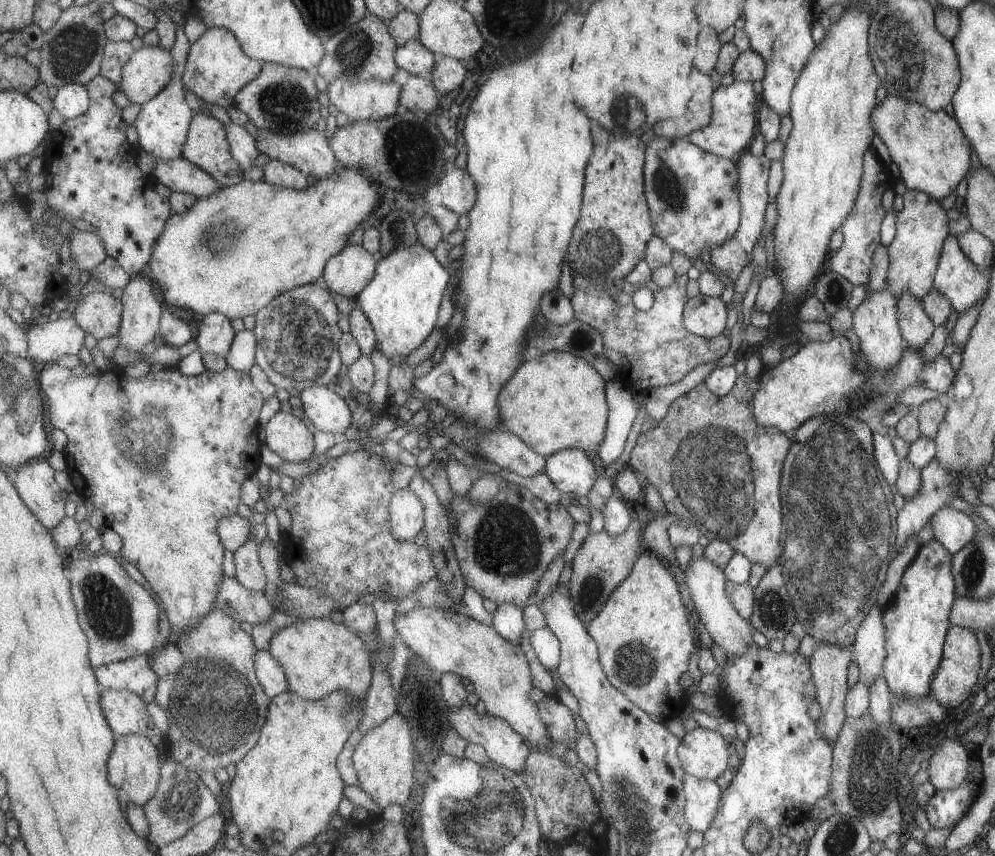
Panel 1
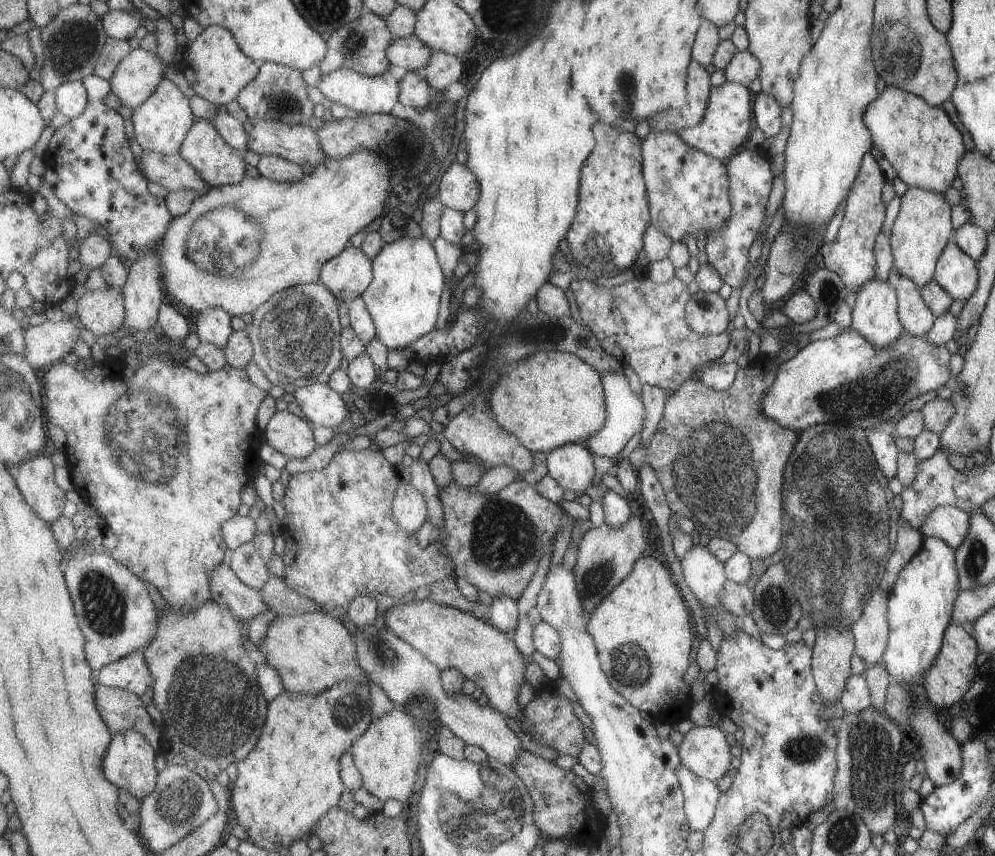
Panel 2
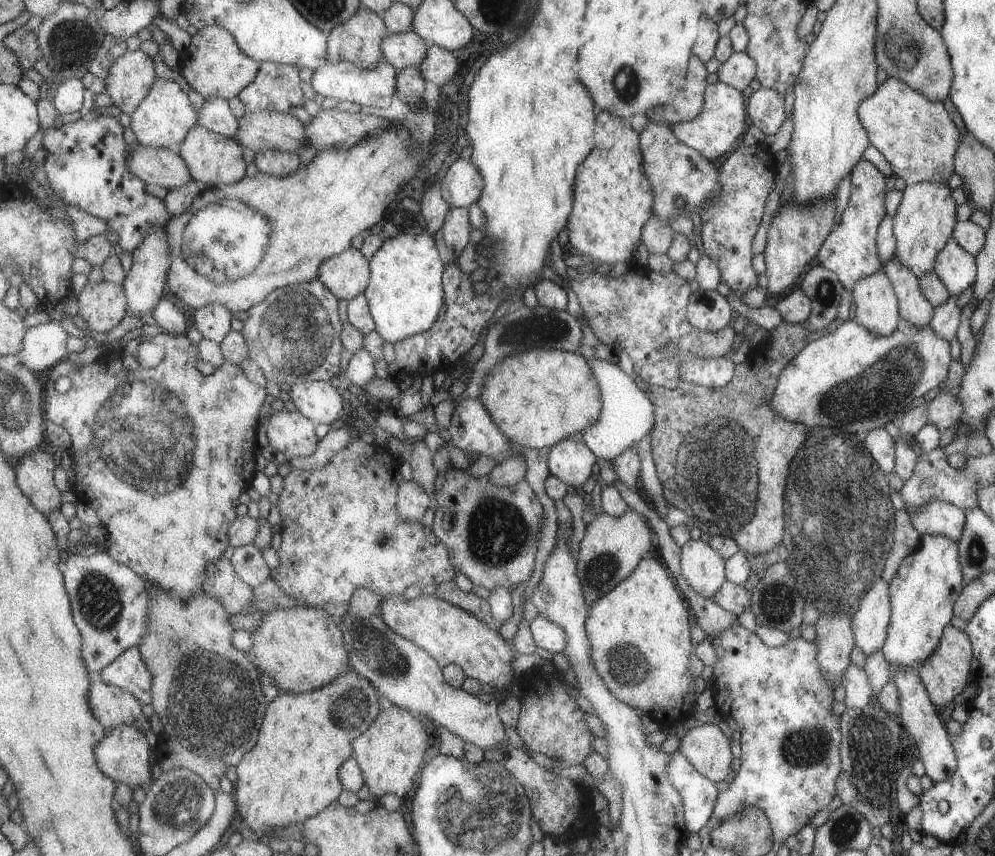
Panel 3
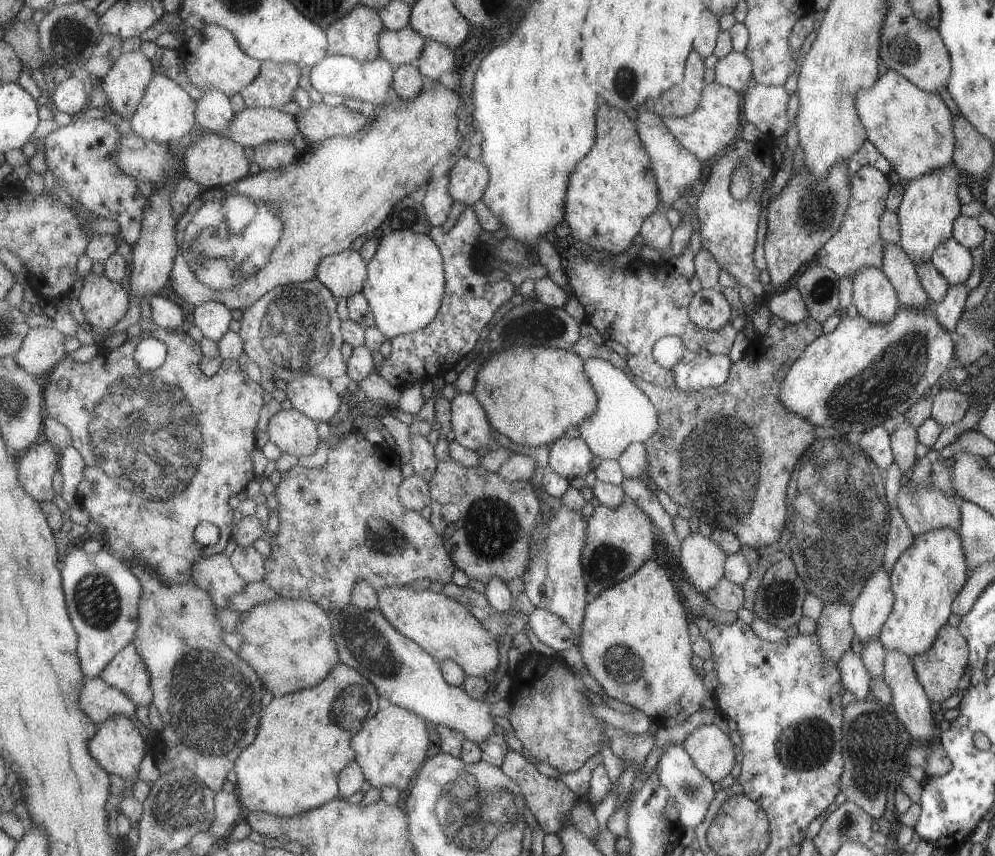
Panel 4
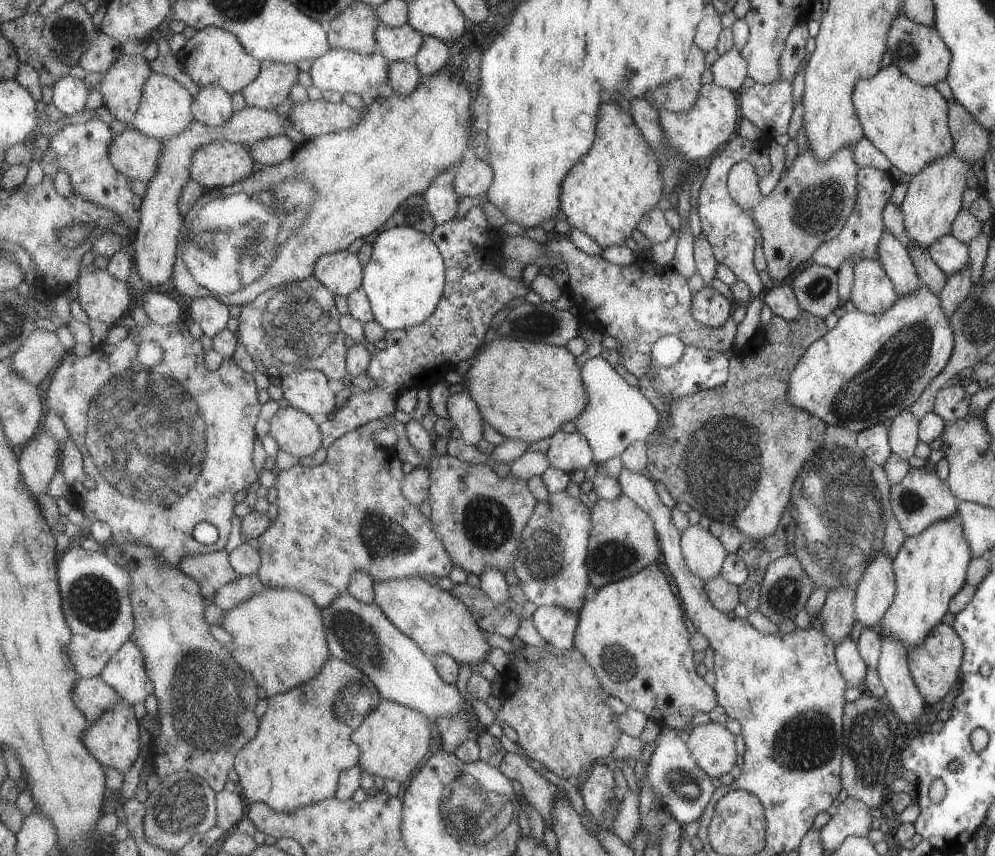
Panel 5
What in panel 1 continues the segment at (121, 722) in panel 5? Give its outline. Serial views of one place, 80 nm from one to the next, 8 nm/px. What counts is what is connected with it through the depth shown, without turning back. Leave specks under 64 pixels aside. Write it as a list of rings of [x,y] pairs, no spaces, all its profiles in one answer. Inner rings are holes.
[[[135,733],[120,736],[117,738],[111,753],[111,760],[109,760],[109,774],[111,774],[109,778],[119,790],[127,792],[129,796],[127,800],[143,807],[158,791],[162,775],[161,758],[163,759],[163,755],[149,738]]]

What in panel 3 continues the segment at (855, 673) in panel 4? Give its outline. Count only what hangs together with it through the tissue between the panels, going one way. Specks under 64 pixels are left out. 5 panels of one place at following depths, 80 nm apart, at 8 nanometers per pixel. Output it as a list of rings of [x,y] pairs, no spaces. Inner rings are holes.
[[[849,663],[840,678],[840,685],[843,686],[846,707],[865,706],[870,700],[874,700],[872,688],[868,683],[864,667],[857,667]]]

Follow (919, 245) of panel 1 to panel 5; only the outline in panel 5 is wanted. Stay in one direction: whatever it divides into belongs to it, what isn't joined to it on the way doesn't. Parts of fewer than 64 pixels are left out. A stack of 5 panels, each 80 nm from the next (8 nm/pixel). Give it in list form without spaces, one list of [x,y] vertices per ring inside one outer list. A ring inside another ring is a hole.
[[[953,151],[928,162],[921,171],[914,174],[907,183],[906,194],[900,203],[906,232],[904,242],[915,243],[927,248],[940,236],[950,233],[951,222],[961,210],[961,194],[965,190],[965,174],[969,164],[963,162]]]

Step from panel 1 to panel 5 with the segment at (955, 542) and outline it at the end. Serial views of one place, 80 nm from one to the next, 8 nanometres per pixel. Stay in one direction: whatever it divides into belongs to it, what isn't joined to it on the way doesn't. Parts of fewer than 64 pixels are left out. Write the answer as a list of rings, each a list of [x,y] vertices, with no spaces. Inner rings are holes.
[[[923,466],[911,467],[901,480],[892,484],[888,489],[888,501],[891,512],[906,537],[918,535],[925,527],[938,520],[956,516],[957,511],[957,500],[949,486],[937,474]]]

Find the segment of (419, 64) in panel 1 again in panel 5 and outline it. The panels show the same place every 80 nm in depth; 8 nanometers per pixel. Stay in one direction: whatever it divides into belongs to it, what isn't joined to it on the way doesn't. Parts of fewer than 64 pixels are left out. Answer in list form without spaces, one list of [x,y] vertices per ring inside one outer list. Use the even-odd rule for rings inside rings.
[[[407,23],[400,27],[381,24],[376,32],[378,51],[391,63],[414,61],[423,46],[425,35]]]

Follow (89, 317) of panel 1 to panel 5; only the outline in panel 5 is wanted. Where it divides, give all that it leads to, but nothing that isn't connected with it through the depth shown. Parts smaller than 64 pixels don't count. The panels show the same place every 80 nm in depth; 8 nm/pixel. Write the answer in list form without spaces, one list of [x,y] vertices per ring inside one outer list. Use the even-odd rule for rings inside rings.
[[[92,263],[80,270],[79,302],[86,314],[111,327],[129,314],[136,304],[129,283],[115,278],[108,269],[99,269]]]

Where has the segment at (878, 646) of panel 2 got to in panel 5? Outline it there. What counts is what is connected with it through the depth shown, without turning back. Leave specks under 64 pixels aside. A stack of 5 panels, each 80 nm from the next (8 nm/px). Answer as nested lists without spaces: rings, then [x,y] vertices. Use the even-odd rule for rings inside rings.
[[[881,549],[867,563],[862,577],[859,577],[858,583],[854,588],[854,620],[859,621],[862,628],[877,628],[882,614],[891,604],[893,595],[894,572],[892,569],[892,559],[890,559],[885,549]]]

